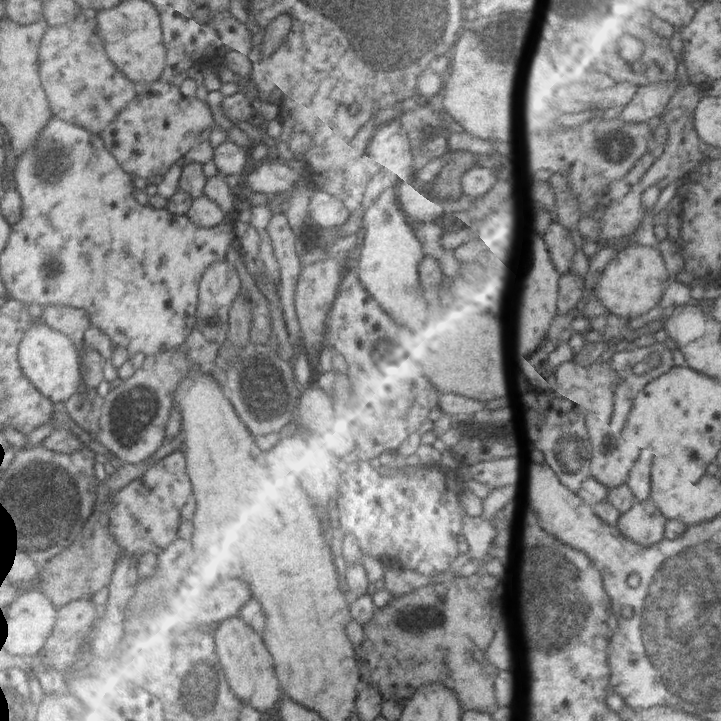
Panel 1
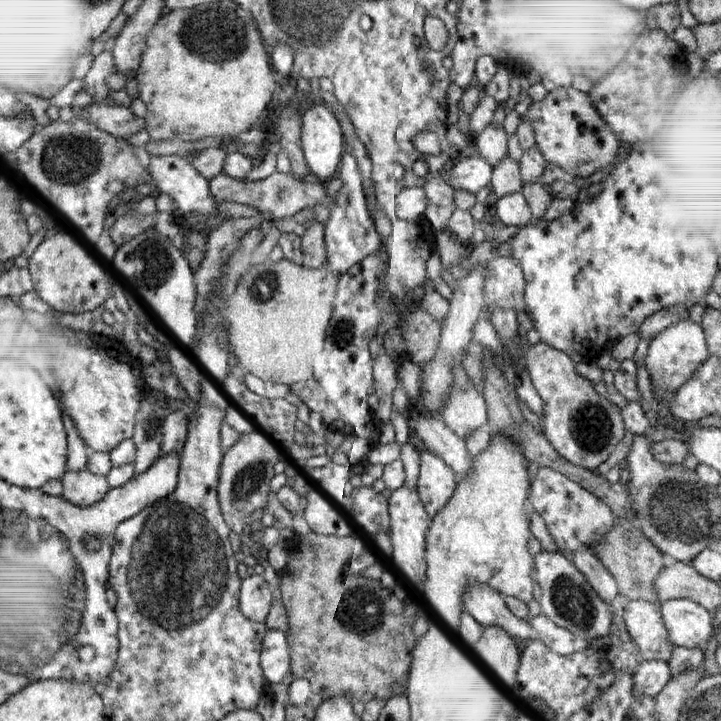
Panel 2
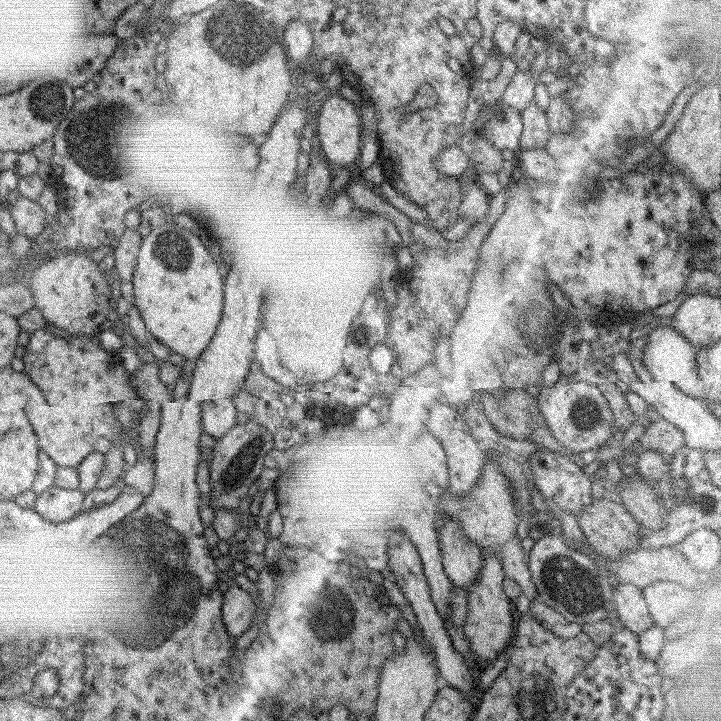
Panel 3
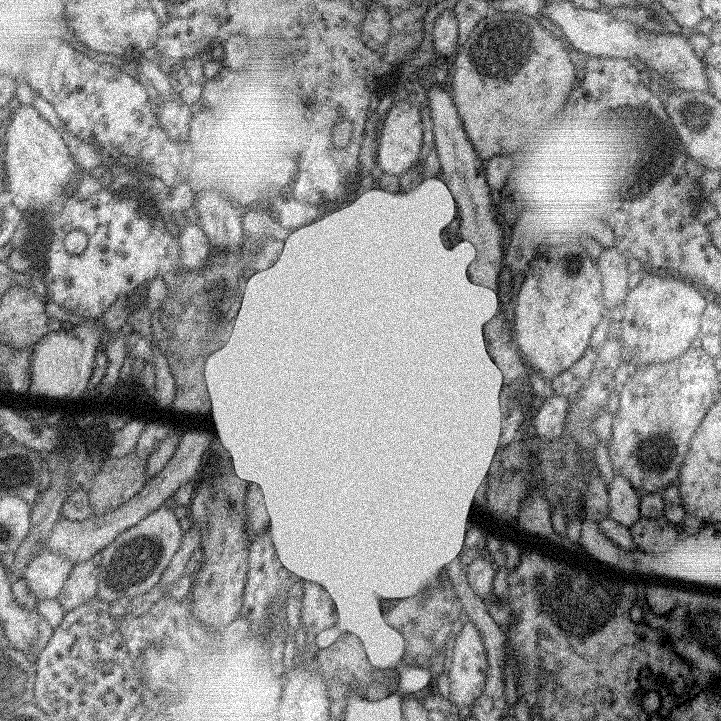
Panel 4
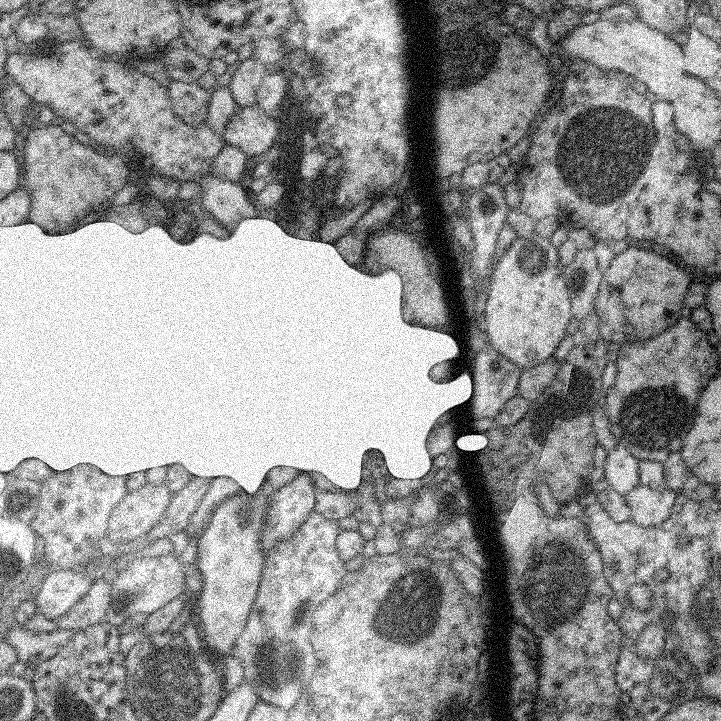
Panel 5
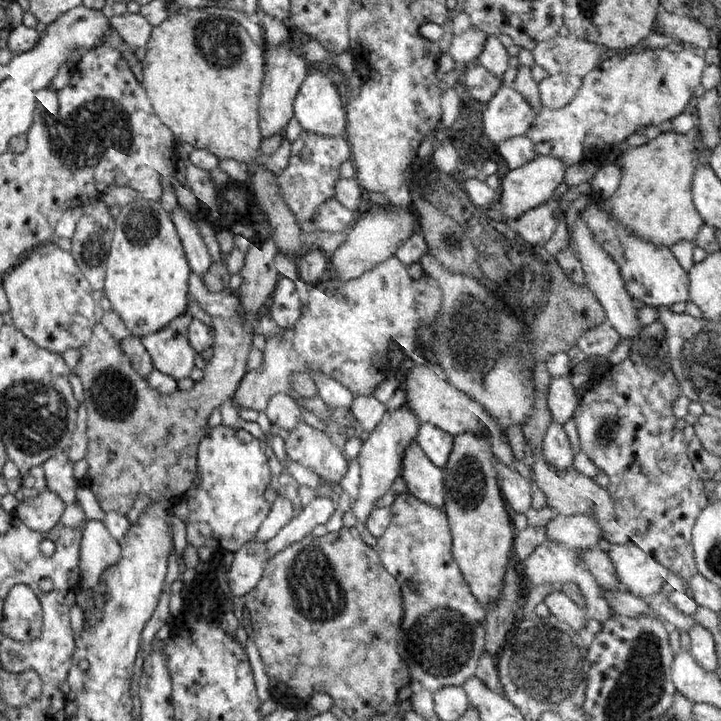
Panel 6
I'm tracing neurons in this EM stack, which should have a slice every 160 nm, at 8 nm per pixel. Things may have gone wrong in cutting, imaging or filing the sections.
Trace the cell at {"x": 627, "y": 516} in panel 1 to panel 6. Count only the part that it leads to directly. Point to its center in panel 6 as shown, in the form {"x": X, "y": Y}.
{"x": 39, "y": 515}

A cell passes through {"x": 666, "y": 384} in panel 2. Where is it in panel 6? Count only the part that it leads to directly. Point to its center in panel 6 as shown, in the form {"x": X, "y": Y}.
{"x": 720, "y": 287}

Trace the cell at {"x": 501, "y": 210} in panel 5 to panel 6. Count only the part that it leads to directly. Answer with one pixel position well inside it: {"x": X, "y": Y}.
{"x": 196, "y": 256}

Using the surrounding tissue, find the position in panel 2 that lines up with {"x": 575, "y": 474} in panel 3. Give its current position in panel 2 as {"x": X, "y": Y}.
{"x": 579, "y": 494}

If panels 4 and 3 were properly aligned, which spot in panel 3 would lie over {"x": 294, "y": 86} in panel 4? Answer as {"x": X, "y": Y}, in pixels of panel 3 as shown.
{"x": 443, "y": 70}

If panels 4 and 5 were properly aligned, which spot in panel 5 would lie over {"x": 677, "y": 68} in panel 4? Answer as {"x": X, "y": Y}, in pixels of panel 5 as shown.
{"x": 661, "y": 77}

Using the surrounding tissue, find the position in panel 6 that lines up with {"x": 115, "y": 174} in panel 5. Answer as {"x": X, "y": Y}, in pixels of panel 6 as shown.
{"x": 626, "y": 169}

